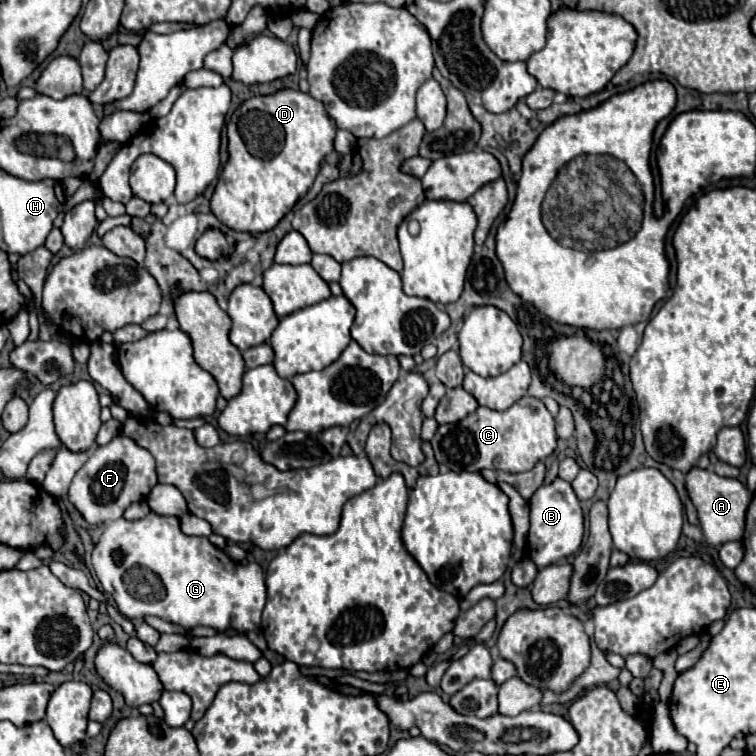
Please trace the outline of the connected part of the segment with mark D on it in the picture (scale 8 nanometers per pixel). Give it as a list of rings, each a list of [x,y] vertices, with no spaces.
[[[284,88],[270,96],[254,96],[246,100],[232,114],[226,128],[228,128],[230,158],[219,174],[216,192],[212,194],[210,202],[212,212],[220,222],[224,222],[228,228],[236,232],[250,232],[250,234],[268,232],[284,218],[286,212],[292,210],[298,198],[302,198],[312,186],[324,156],[334,150],[336,126],[316,98],[300,90]]]

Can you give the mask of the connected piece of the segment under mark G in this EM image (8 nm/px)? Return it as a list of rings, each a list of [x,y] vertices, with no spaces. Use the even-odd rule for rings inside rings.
[[[150,512],[142,520],[118,518],[110,522],[92,550],[92,566],[104,586],[104,592],[112,594],[120,614],[130,620],[152,614],[166,622],[180,624],[182,628],[210,626],[218,632],[224,632],[228,628],[250,632],[261,624],[262,611],[266,604],[266,584],[262,568],[256,562],[240,564],[230,560],[224,550],[210,544],[204,536],[186,536],[180,530],[180,520],[176,516],[160,516]]]

